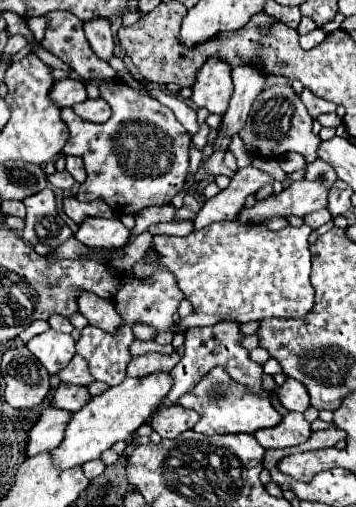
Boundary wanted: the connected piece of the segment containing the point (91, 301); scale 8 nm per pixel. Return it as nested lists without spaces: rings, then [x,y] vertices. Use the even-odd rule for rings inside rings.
[[[87,291],[79,295],[79,313],[87,317],[89,325],[101,327],[103,331],[109,331],[109,333],[115,333],[117,327],[121,325],[121,319],[115,313],[113,303],[109,299],[99,299],[97,295],[91,295]]]

